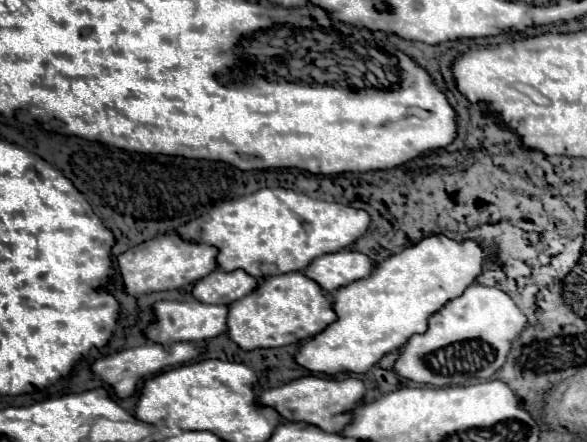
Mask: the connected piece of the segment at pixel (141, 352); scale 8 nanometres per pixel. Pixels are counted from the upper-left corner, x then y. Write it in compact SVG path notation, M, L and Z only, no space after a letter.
M179 342L179 344L173 344L169 350L165 350L161 344L143 344L143 346L137 346L137 348L127 348L127 350L119 350L115 354L109 354L109 356L103 356L99 360L95 360L91 364L91 372L105 384L109 384L113 388L113 394L115 398L123 400L131 394L135 394L139 382L143 382L145 378L151 378L159 372L163 372L165 368L169 366L175 366L175 364L185 364L193 358L197 358L199 354L203 352L203 348L199 348L197 344L191 344L191 342Z

